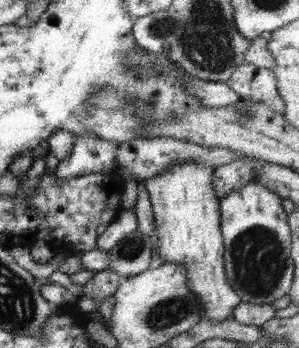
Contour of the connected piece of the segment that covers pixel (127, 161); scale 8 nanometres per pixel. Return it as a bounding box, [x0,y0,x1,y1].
[115,137,243,182]

